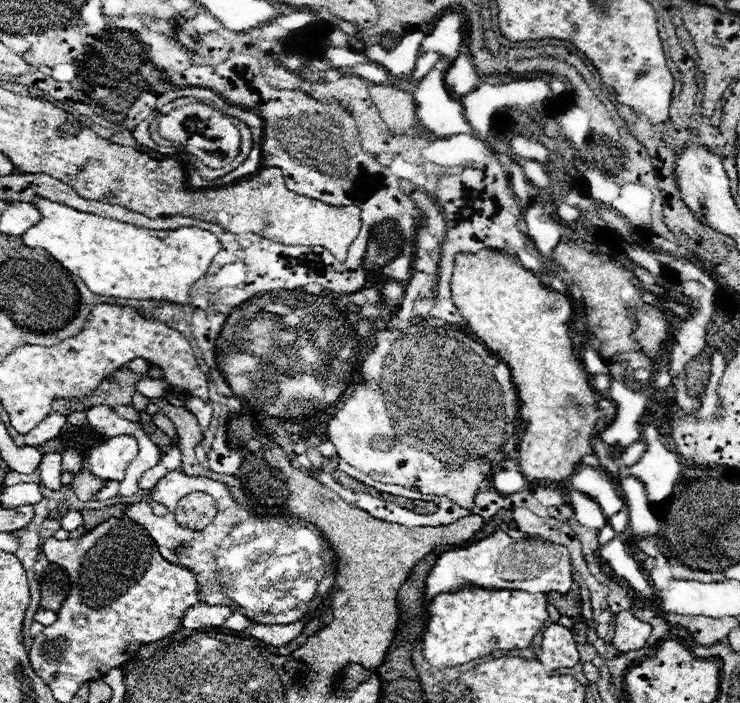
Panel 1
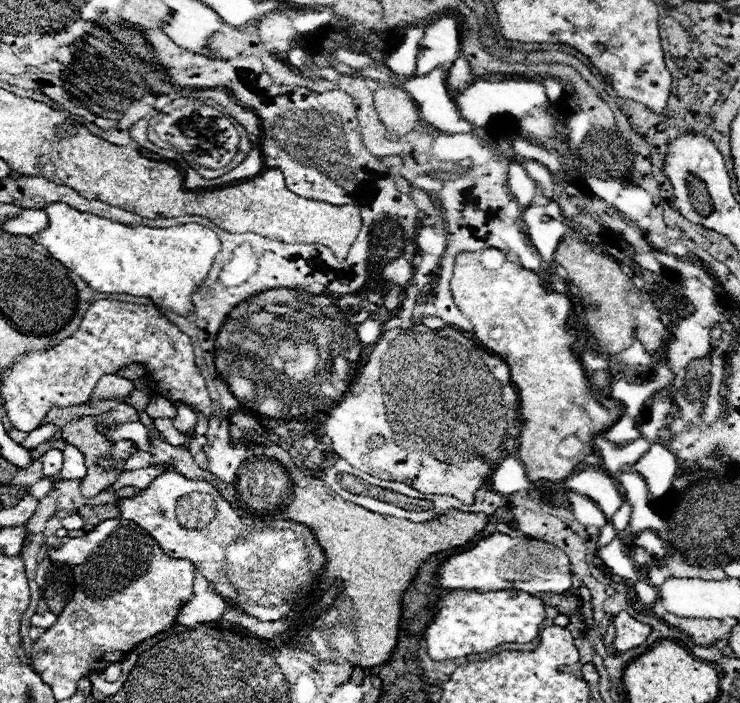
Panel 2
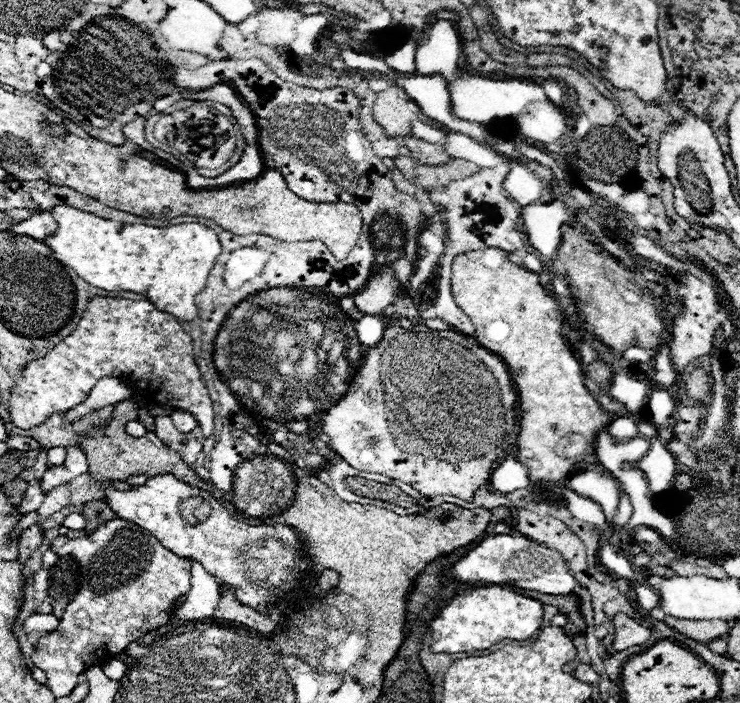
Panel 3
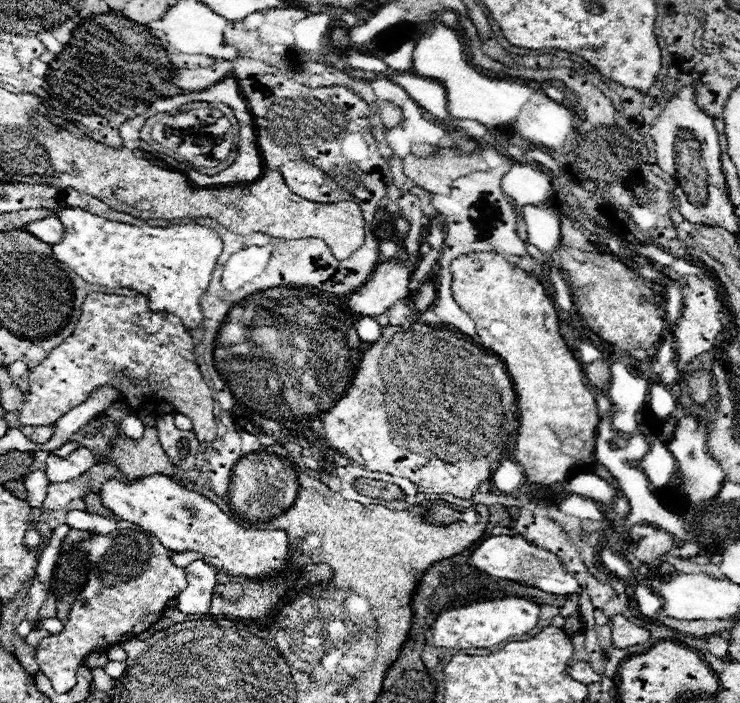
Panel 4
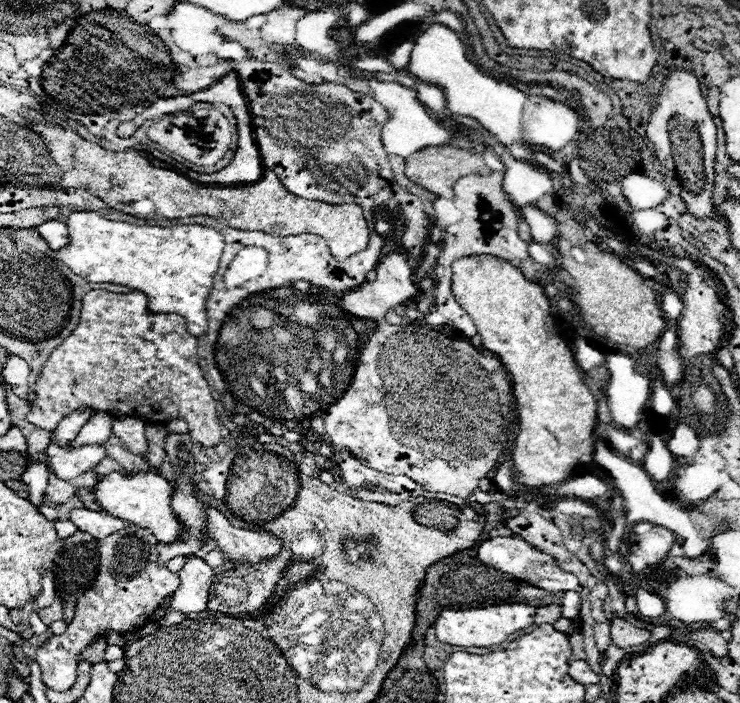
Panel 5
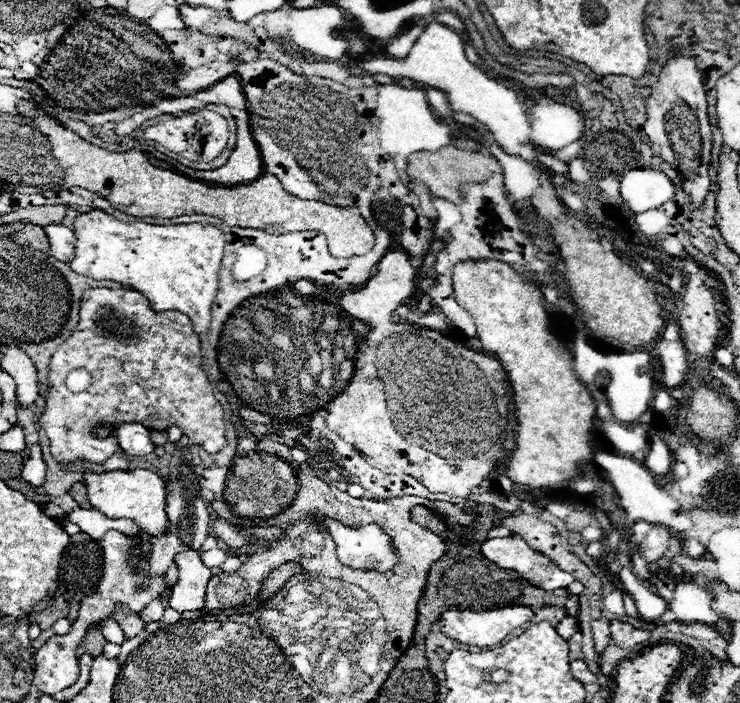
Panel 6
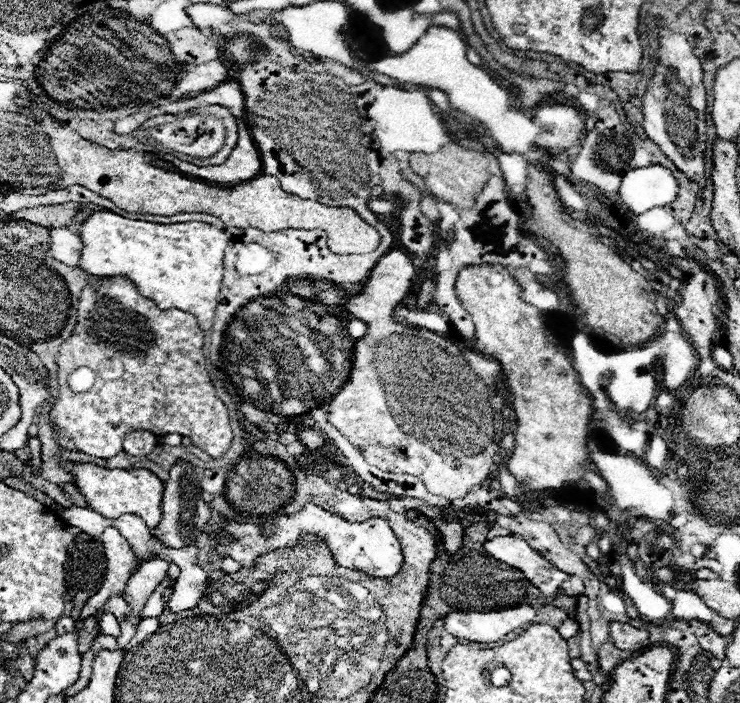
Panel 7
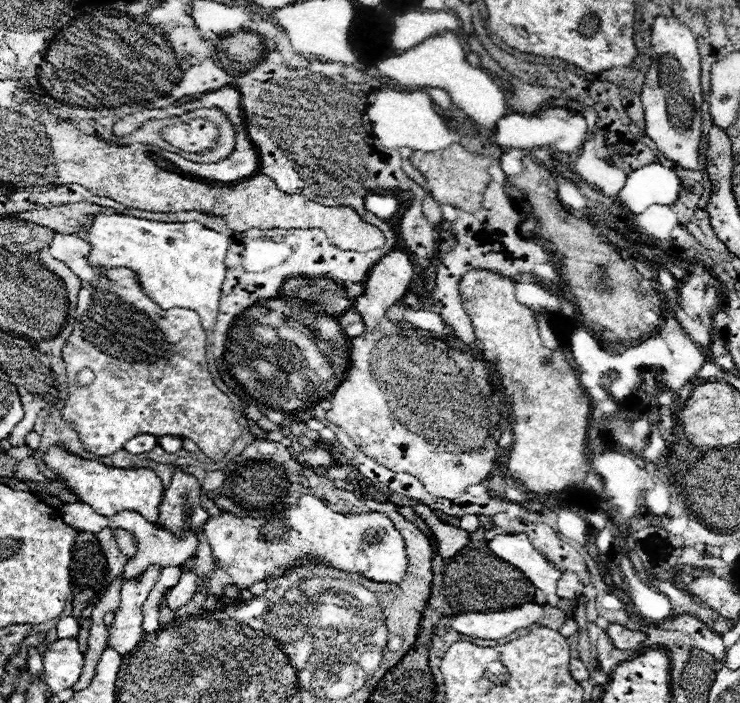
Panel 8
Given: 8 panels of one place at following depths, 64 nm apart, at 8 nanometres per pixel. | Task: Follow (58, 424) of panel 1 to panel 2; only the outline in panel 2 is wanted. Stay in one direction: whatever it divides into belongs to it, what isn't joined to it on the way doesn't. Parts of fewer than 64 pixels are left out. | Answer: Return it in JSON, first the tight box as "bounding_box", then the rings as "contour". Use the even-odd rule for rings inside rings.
{"bounding_box":[20,430,56,450],"contour":[[[32,430],[20,446],[22,446],[22,448],[30,448],[30,450],[34,450],[38,444],[50,440],[54,434],[56,434],[56,430]]]}

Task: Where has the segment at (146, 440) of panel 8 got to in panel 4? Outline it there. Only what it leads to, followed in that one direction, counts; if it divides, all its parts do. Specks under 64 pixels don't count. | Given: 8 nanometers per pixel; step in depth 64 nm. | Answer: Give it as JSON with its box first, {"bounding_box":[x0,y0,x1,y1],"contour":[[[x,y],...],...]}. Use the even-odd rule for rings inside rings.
{"bounding_box":[120,416,144,438],"contour":[[[126,416],[126,418],[122,420],[120,428],[122,428],[122,432],[124,432],[128,438],[142,438],[142,434],[144,434],[144,424],[142,424],[142,420],[138,420],[136,416]]]}

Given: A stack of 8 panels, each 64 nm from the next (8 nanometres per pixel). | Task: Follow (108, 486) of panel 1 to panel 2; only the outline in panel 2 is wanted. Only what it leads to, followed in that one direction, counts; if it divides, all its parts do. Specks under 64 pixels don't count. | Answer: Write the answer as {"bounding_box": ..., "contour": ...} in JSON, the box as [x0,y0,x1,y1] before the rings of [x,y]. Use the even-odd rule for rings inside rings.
{"bounding_box":[110,466,168,490],"contour":[[[150,466],[150,468],[146,468],[146,470],[136,470],[136,472],[122,472],[122,476],[110,486],[112,490],[120,490],[122,486],[134,486],[134,488],[140,488],[140,490],[144,490],[144,488],[148,488],[150,486],[150,482],[156,478],[156,476],[160,476],[160,474],[164,474],[168,468],[164,468],[164,466]]]}

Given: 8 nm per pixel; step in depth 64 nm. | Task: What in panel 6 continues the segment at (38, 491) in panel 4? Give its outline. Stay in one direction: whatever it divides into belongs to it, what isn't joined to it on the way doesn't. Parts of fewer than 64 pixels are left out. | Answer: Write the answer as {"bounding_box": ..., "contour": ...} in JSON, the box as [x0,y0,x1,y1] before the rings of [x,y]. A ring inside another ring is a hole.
{"bounding_box":[22,446,46,488],"contour":[[[32,446],[32,456],[24,464],[22,480],[26,480],[34,488],[38,488],[38,486],[42,486],[46,482],[46,464],[42,460],[40,446]]]}

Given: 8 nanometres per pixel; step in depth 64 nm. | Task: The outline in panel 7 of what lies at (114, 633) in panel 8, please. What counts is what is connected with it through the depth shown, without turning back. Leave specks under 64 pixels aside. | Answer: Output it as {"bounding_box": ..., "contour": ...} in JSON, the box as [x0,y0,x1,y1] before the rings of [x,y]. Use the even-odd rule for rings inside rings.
{"bounding_box":[118,558,170,648],"contour":[[[152,558],[152,560],[144,562],[144,566],[128,580],[128,584],[126,584],[126,602],[128,602],[134,618],[140,618],[138,614],[140,614],[142,606],[146,604],[146,600],[150,598],[154,588],[166,576],[168,566],[170,566],[170,562],[160,560],[160,558]],[[120,620],[120,628],[122,628],[122,634],[120,634],[120,638],[118,638],[118,646],[124,648],[124,646],[132,640],[132,636],[134,636],[134,632],[136,632],[136,626],[134,626],[132,622]]]}

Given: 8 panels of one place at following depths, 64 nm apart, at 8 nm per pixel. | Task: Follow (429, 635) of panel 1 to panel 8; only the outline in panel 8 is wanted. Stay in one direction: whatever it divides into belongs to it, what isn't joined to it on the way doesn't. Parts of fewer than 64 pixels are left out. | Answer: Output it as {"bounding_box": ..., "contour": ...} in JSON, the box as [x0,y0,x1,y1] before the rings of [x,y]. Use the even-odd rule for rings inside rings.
{"bounding_box":[450,602,542,640],"contour":[[[528,602],[512,610],[502,612],[468,612],[452,616],[450,628],[468,638],[500,640],[520,628],[528,628],[542,616],[542,606],[538,602]]]}

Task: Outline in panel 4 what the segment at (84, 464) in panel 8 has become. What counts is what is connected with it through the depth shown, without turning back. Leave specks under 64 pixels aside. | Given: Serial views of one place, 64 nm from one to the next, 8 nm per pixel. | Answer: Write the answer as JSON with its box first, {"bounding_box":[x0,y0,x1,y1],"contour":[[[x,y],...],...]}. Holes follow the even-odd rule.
{"bounding_box":[100,474,290,578],"contour":[[[154,474],[128,484],[112,478],[102,486],[100,498],[102,504],[120,520],[138,524],[158,536],[164,548],[172,552],[200,552],[206,564],[212,564],[212,568],[224,570],[230,576],[260,578],[266,568],[274,568],[274,576],[290,570],[290,548],[282,548],[284,554],[274,560],[274,530],[246,530],[244,526],[230,520],[212,500],[184,488],[170,476]],[[186,506],[192,506],[192,510],[198,510],[198,514],[190,514]]]}

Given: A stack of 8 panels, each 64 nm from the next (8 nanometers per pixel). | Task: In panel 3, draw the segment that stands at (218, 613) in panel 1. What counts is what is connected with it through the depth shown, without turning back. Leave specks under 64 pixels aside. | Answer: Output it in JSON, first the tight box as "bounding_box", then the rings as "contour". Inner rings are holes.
{"bounding_box":[176,562,220,622],"contour":[[[194,562],[192,564],[192,588],[184,596],[182,604],[176,610],[176,616],[184,622],[198,622],[214,616],[214,610],[220,600],[220,586],[210,576],[202,564]]]}

